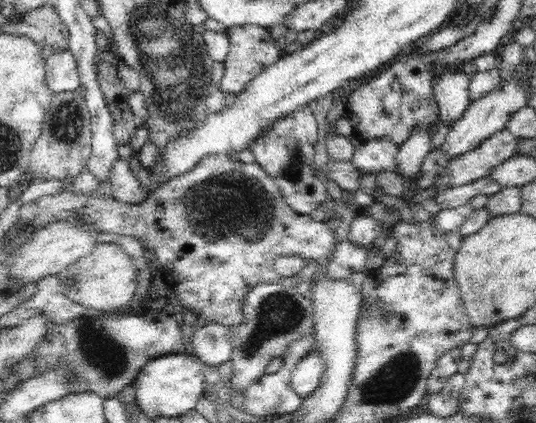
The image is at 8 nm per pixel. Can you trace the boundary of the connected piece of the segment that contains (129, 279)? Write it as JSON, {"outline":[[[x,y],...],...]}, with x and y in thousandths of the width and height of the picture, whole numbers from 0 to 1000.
{"outline":[[[187,572],[175,579],[174,598],[129,626],[106,652],[121,674],[119,693],[140,714],[175,733],[205,735],[241,721],[257,678],[256,634],[239,598],[216,572]]]}

